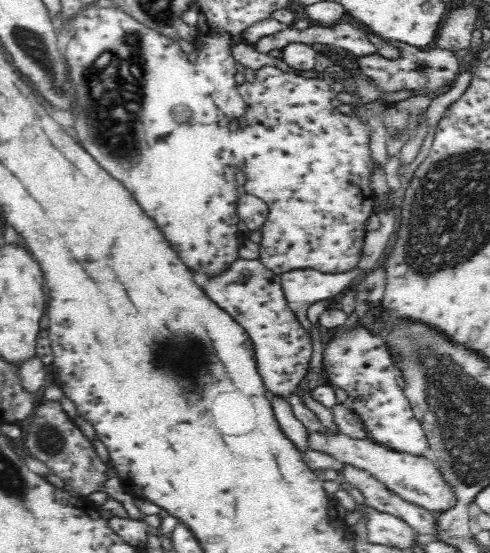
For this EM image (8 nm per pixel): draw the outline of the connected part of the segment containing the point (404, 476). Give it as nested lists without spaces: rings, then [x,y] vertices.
[[[306,429],[305,440],[312,451],[326,453],[335,461],[343,465],[351,465],[356,469],[363,469],[378,478],[388,489],[398,494],[402,499],[422,506],[433,513],[435,511],[445,512],[456,503],[456,496],[451,487],[443,480],[441,473],[434,464],[434,459],[426,456],[414,456],[408,453],[400,453],[386,446],[376,444],[372,439],[354,439],[350,436],[324,431],[310,431]]]

